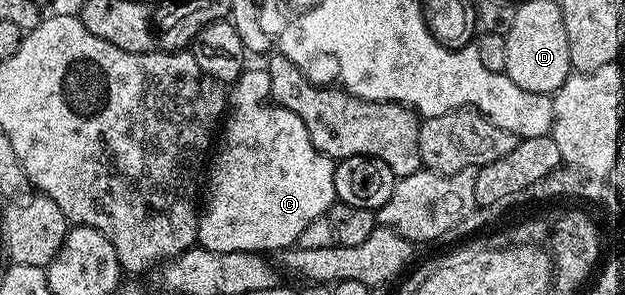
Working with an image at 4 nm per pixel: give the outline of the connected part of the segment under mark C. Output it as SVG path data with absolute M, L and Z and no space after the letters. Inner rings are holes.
M246 68L228 90L219 140L207 169L209 202L206 205L204 202L203 212L197 222L200 248L216 253L243 251L262 255L272 254L272 249L288 249L296 246L299 235L315 220L324 218L337 200L334 158L319 152L315 143L311 143L311 135L307 135L307 127L303 127L303 119L278 105L272 95L271 79L264 68Z

